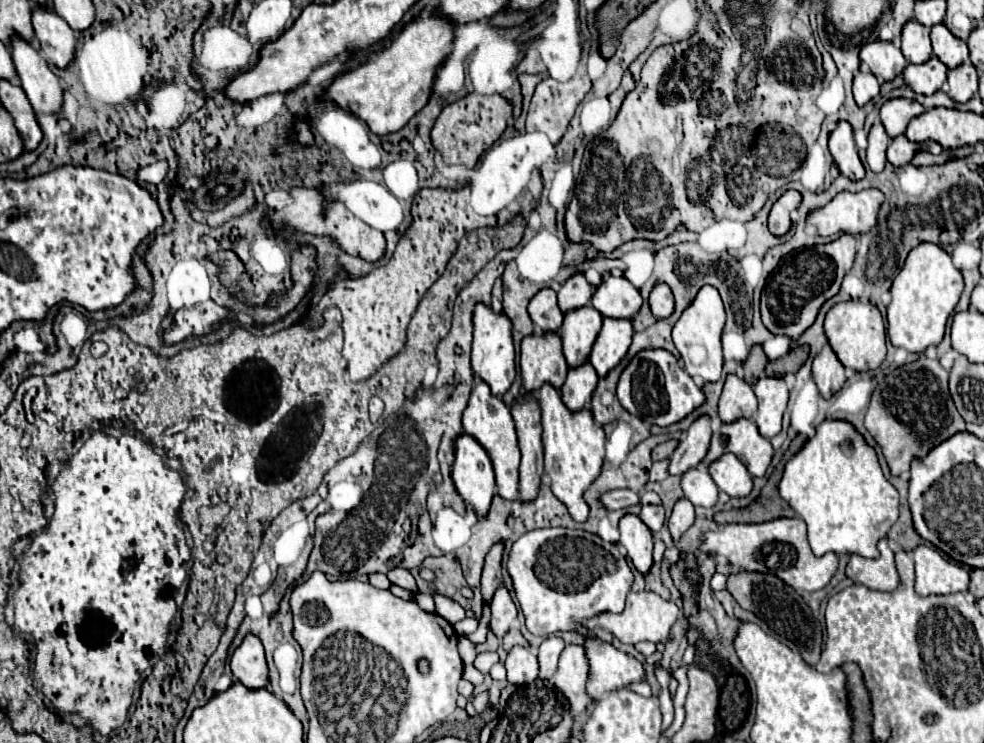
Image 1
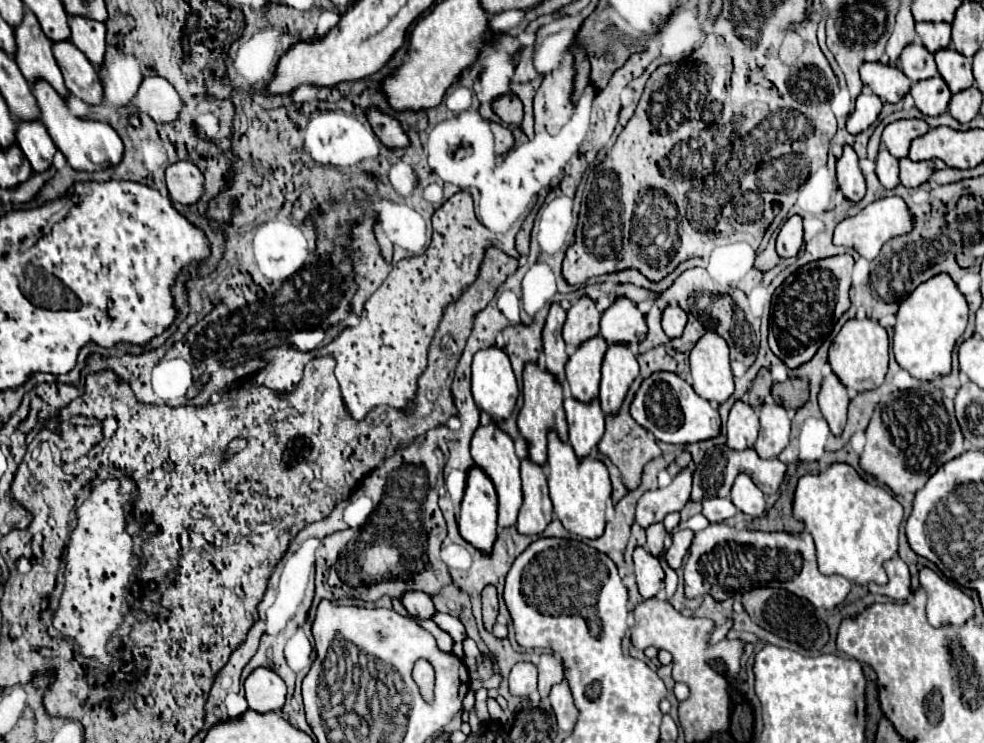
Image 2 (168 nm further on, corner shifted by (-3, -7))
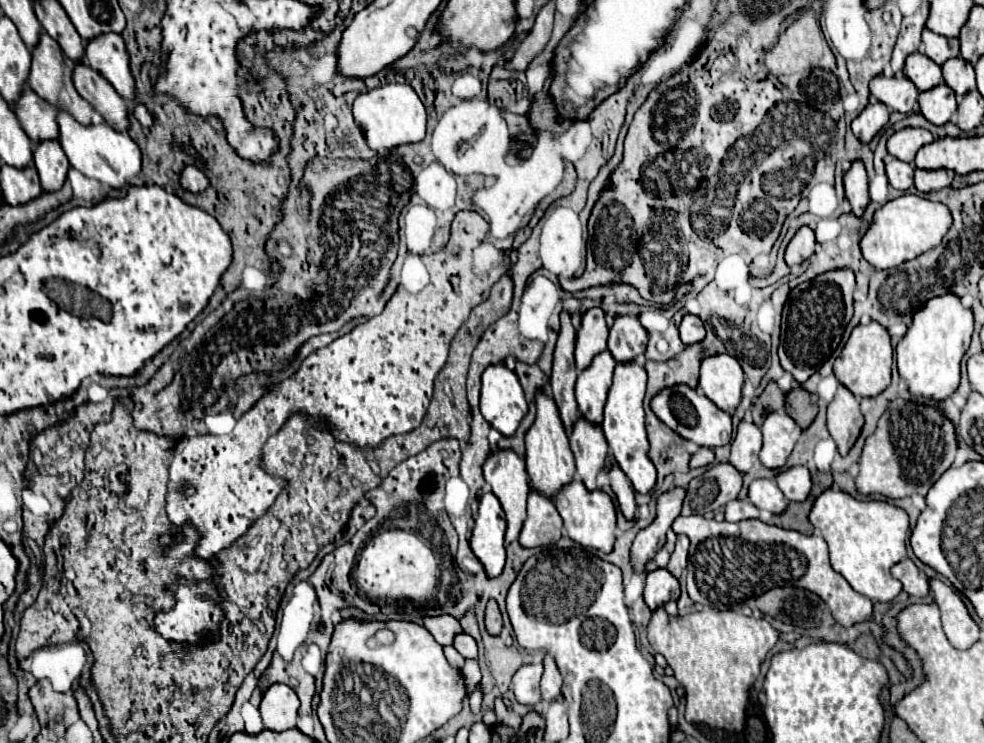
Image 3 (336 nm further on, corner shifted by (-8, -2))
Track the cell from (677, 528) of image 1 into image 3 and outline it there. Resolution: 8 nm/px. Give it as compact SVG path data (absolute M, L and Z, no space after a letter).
M679 534L679 536L677 536L677 542L675 542L675 550L673 550L673 554L671 554L671 558L669 558L669 564L667 564L667 570L669 570L675 578L679 578L681 572L686 569L688 556L689 538L683 536L683 534Z

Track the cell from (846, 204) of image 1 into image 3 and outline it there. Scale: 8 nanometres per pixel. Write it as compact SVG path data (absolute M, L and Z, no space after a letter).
M903 194L875 210L871 226L861 238L861 252L865 260L879 270L895 268L903 264L905 260L911 260L935 248L945 236L945 232L949 230L949 226L951 226L951 214L947 206L943 206L941 202L931 202L927 198L913 196L913 194Z

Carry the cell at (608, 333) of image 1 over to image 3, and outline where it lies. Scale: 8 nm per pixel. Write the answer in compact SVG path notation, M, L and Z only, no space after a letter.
M635 360L631 362L619 362L615 366L613 384L609 388L605 414L603 414L603 432L609 444L609 452L619 462L625 476L631 480L633 488L637 492L651 492L657 480L657 472L653 462L647 458L649 442L645 432L645 412L643 412L643 396L645 396L645 382L647 372L643 366L639 366Z

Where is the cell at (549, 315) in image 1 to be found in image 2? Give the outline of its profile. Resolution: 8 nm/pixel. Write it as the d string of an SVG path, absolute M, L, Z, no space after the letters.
M554 303L550 307L546 325L544 325L544 333L542 333L542 341L544 341L544 355L546 355L546 369L558 379L558 383L564 383L564 365L568 361L568 353L566 353L566 343L562 339L562 325L566 321L566 313L564 309Z

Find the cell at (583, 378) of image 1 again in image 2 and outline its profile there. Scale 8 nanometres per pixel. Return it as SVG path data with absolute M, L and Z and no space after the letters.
M566 399L564 411L570 429L570 445L574 453L584 459L598 447L604 435L604 413L600 409L600 403L598 399L592 403Z

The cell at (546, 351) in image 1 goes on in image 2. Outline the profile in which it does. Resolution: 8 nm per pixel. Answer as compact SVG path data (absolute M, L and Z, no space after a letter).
M530 363L524 369L524 407L518 415L518 429L528 445L528 459L540 467L546 465L548 459L548 433L558 431L558 439L568 441L568 425L566 415L562 407L562 385L550 375L548 371L542 371L538 365Z

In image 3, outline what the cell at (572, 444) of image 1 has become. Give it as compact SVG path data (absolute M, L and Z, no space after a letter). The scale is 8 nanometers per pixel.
M571 480L569 484L561 486L561 490L555 494L553 504L561 514L571 540L575 540L583 548L599 548L603 552L611 552L617 532L617 510L613 498L607 492L603 492L601 488L587 490L581 480Z

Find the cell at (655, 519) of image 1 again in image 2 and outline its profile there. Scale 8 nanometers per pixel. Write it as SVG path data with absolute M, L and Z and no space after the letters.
M654 523L654 525L648 527L648 531L646 531L646 537L648 537L646 551L652 553L654 557L660 557L662 549L664 549L664 535L666 535L666 529L664 529L662 523Z

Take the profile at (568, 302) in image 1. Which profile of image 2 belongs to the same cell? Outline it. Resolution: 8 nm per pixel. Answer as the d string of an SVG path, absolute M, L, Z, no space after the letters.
M580 297L568 311L568 319L564 323L564 341L570 349L580 347L586 339L600 335L600 313L592 299Z

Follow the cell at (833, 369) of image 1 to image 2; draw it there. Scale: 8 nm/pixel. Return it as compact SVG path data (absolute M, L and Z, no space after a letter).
M830 373L824 383L822 383L822 389L820 389L820 395L818 395L818 403L820 403L820 411L832 431L832 435L840 437L842 435L842 429L846 425L846 411L848 411L848 393L846 393L846 387L840 383L840 379Z

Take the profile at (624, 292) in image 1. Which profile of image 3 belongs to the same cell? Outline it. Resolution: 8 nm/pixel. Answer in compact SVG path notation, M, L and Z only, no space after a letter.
M615 316L609 330L609 352L617 362L635 360L645 352L649 332L641 326L637 316Z

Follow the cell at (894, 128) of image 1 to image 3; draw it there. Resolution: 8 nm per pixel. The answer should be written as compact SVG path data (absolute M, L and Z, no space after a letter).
M903 128L903 130L897 130L889 136L887 140L887 150L889 154L893 154L895 158L903 160L903 162L913 162L917 150L923 146L923 144L929 144L933 142L933 134L925 128Z

